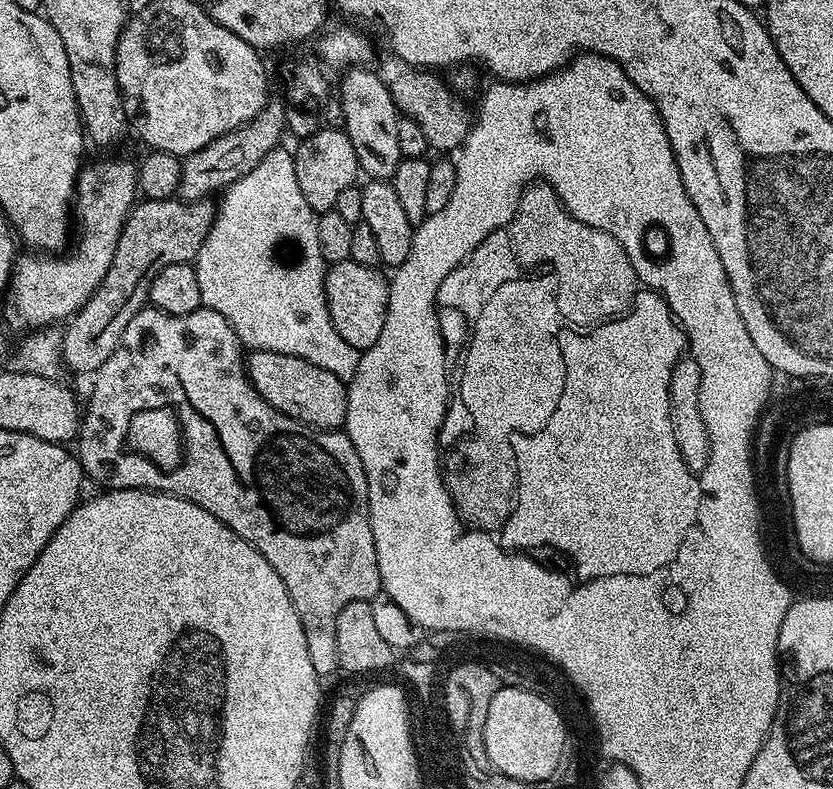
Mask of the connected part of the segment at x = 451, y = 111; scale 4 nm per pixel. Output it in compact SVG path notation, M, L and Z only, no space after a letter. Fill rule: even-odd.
M404 70L401 76L390 80L392 100L400 116L409 116L418 122L422 134L426 134L429 149L440 151L440 154L452 154L468 137L468 129L474 123L473 113L463 104L461 97L453 92L447 83L439 80L437 73L432 70Z

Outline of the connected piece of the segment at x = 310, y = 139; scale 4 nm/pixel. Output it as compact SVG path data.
M321 126L317 132L299 141L298 147L300 149L295 149L294 159L298 187L302 189L302 195L306 197L306 202L313 212L319 214L333 211L338 202L338 194L353 187L357 183L356 176L361 175L358 154L354 154L354 146L347 132L339 128Z

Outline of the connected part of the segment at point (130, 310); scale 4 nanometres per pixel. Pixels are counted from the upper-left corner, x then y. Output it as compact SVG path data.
M141 199L128 213L118 246L114 250L114 262L106 270L96 293L80 307L79 312L67 321L62 332L60 355L65 369L72 372L94 374L114 354L130 318L149 303L148 291L152 279L162 266L186 264L195 261L206 234L210 234L216 220L217 205L211 199L166 200Z

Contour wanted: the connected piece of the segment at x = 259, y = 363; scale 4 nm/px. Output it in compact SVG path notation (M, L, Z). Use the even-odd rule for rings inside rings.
M249 351L246 356L248 380L258 390L258 394L274 410L285 412L290 418L294 418L300 424L306 424L313 430L340 430L344 427L346 418L346 406L348 405L348 386L330 370L322 370L322 366L314 366L302 358L294 358L286 354L274 354L273 352Z

